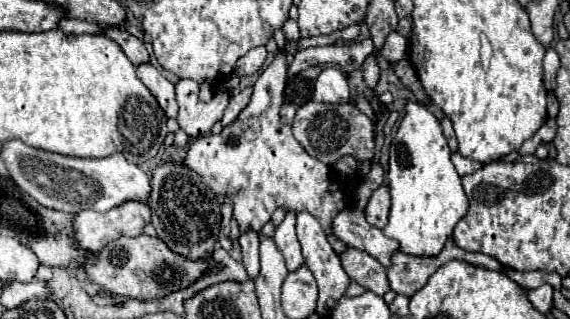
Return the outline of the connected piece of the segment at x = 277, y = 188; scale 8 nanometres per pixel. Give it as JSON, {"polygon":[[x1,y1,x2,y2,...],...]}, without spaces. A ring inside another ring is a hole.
{"polygon":[[279,53,259,75,253,85,253,97,239,117,223,127,219,135,197,137,187,149,183,165,201,175,203,183,217,197,229,197,233,201,233,219,241,233,251,227,253,231,259,231,271,219,275,209,285,209,293,213,309,211,319,219,323,231,331,235,333,217,349,205,355,193,355,179,341,179,329,165,313,159,293,137,291,125,279,121,285,77,287,63,285,55]]}

